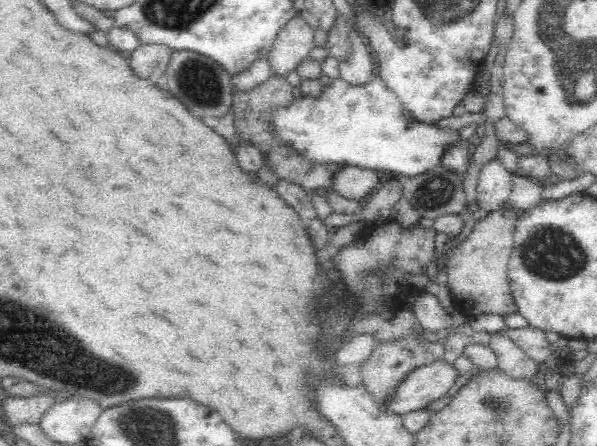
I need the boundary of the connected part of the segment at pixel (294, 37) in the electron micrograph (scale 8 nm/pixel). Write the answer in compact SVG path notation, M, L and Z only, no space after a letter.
M295 16L278 33L278 36L266 55L270 73L274 77L286 79L287 75L309 57L314 46L314 30L302 17Z

